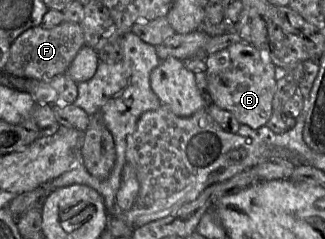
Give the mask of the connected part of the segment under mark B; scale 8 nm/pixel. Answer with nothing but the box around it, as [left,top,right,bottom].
[204,41,277,128]

